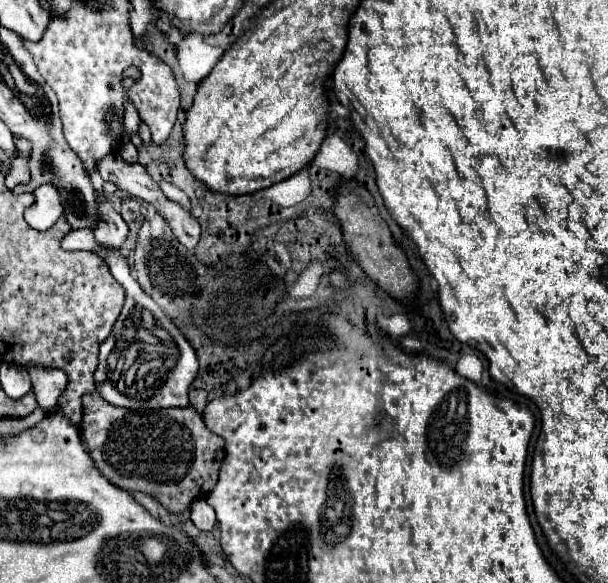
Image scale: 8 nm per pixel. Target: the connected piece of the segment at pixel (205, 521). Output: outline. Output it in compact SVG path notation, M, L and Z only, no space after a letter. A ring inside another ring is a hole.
M196 499L190 507L190 513L192 513L192 521L198 529L202 529L202 531L212 531L214 529L216 513L214 513L214 509L208 507L208 503L204 499Z

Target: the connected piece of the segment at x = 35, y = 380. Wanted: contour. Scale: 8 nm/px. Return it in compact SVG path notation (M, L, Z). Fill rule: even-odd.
M28 367L28 373L32 379L32 391L36 395L38 407L44 409L44 413L54 411L58 393L64 391L66 385L66 373L60 369L42 369L42 367Z

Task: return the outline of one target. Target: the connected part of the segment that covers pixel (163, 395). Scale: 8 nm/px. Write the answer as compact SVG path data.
M90 227L76 229L66 235L62 241L66 251L92 251L98 253L114 279L126 291L124 309L110 333L110 337L100 345L100 365L96 369L96 385L98 393L116 407L126 409L170 409L170 407L188 407L188 387L192 385L198 371L198 357L192 345L184 339L184 335L174 327L174 323L162 313L160 307L146 295L138 281L130 273L128 259L120 253L120 249L102 247L94 239L94 231Z

